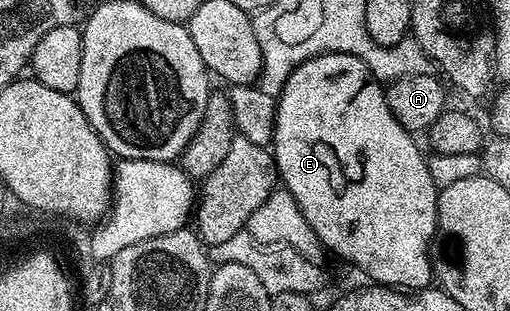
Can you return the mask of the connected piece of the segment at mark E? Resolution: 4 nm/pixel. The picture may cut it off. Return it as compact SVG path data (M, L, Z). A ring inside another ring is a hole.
M322 53L317 55L313 59L309 59L305 63L301 63L296 69L289 75L289 79L285 83L282 93L277 98L277 104L275 107L275 137L273 140L273 156L275 158L275 167L279 170L279 181L282 188L287 189L293 195L293 199L296 200L296 205L300 209L301 214L305 215L305 219L309 221L309 226L313 227L316 231L317 237L320 243L323 245L324 250L328 254L336 253L343 261L348 261L351 265L356 265L361 272L367 276L372 282L385 285L388 287L394 287L400 291L418 291L420 289L426 289L432 284L433 281L433 261L429 256L429 246L432 244L435 235L435 224L437 223L437 207L435 206L439 201L439 189L433 183L433 175L429 175L429 167L427 166L427 157L425 153L419 150L419 145L416 138L405 127L401 127L401 123L393 115L393 111L389 111L389 103L387 102L387 95L384 86L373 76L369 71L369 67L361 59L357 59L351 53Z

